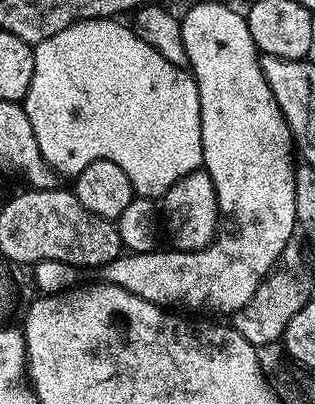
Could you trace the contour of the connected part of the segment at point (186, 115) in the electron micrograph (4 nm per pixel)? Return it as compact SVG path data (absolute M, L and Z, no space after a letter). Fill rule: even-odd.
M97 23L81 24L77 28L60 30L60 36L46 38L34 48L34 78L30 82L30 90L24 95L22 105L26 117L34 130L40 154L50 168L61 177L75 178L86 166L95 160L106 159L120 166L133 193L137 197L163 198L168 193L168 187L182 178L186 178L191 172L197 171L203 165L204 151L202 150L202 118L200 117L200 91L196 85L196 78L191 71L185 70L181 65L171 64L154 46L150 46L140 37L128 35L123 28L114 24Z

